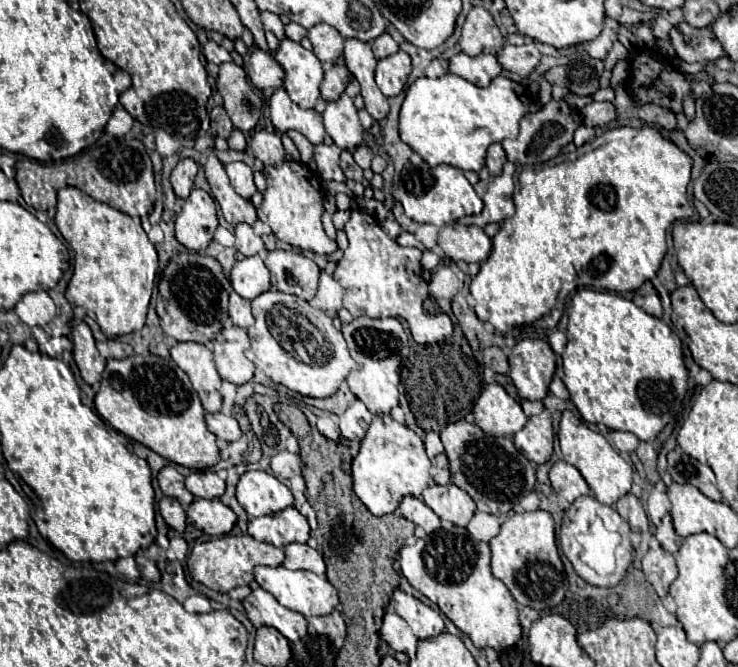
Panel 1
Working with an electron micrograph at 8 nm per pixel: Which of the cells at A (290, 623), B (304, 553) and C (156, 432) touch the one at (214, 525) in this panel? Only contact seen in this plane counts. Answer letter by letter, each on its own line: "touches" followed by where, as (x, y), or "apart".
A: apart
B: apart
C: apart

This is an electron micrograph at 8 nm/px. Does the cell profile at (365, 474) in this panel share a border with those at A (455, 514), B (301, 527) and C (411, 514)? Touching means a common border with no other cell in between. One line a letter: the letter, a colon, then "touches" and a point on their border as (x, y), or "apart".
A: touches (424, 489)
B: apart
C: touches (408, 495)

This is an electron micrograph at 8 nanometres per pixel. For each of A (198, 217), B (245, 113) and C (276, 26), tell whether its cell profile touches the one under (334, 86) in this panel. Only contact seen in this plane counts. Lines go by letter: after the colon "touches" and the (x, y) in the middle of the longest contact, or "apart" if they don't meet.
A: apart
B: apart
C: apart

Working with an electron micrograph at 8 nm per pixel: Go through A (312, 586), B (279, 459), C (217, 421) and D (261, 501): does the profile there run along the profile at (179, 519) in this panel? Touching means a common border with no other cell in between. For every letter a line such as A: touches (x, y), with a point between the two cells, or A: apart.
A: apart
B: apart
C: apart
D: apart

